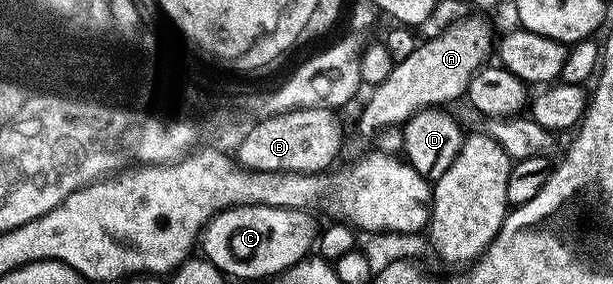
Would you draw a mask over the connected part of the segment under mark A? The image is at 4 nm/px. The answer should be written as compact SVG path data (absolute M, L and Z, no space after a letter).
M474 17L443 29L430 40L422 39L408 58L394 63L391 74L370 91L373 93L357 120L357 128L363 135L369 136L396 124L397 127L404 125L416 112L445 106L443 104L449 104L460 96L462 99L468 93L471 78L480 68L486 67L488 60L485 59L495 52L495 36L493 40L493 32L485 21L488 19Z

